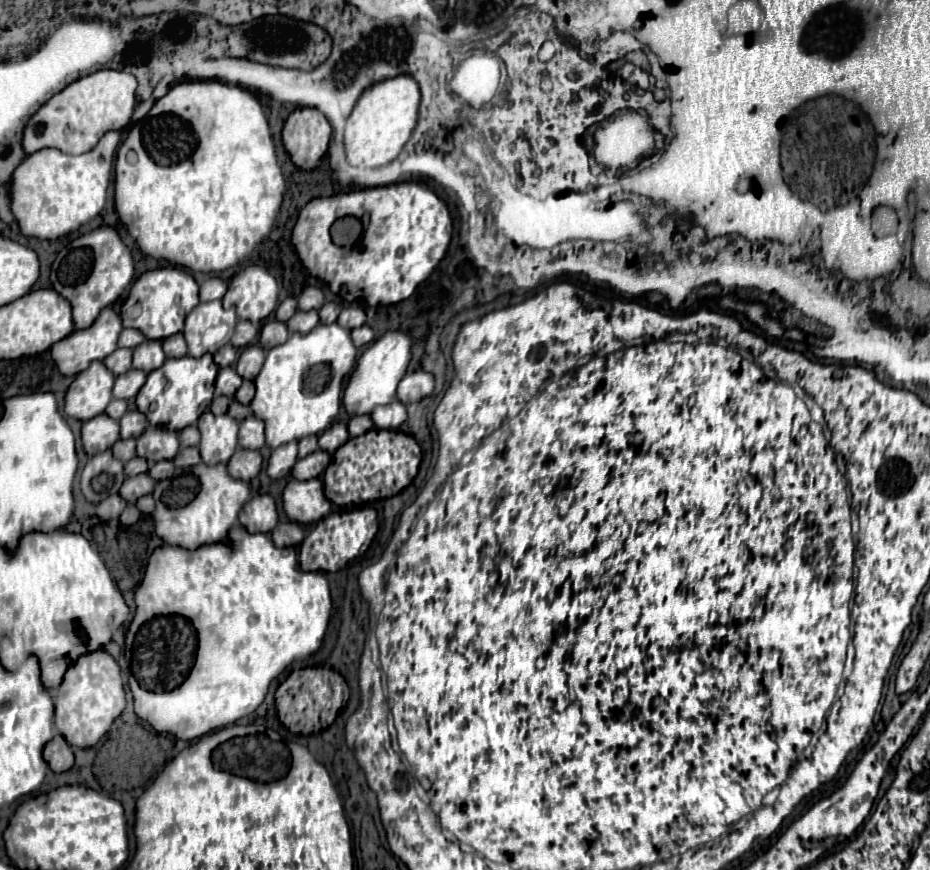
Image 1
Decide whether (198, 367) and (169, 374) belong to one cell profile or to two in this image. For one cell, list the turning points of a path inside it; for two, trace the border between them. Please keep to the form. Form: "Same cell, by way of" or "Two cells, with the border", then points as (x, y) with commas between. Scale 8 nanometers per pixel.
Same cell, by way of (192, 378)

